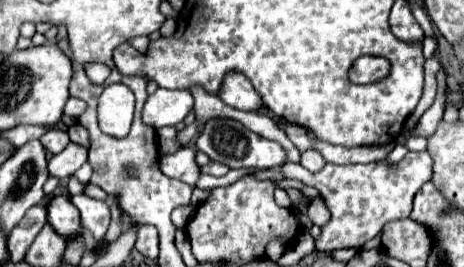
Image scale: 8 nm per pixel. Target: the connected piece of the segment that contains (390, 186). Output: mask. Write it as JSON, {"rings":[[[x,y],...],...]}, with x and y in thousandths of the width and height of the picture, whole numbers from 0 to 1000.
{"rings":[[[922,566],[879,573],[862,610],[836,625],[832,603],[793,610],[793,618],[716,618],[685,648],[668,648],[651,618],[612,610],[603,640],[621,670],[642,670],[659,693],[681,700],[694,723],[703,775],[716,813],[694,850],[694,880],[681,895],[685,940],[724,940],[741,925],[780,925],[789,903],[810,888],[810,873],[836,835],[853,820],[871,820],[888,798],[888,745],[897,715],[931,663],[931,588]]]}

